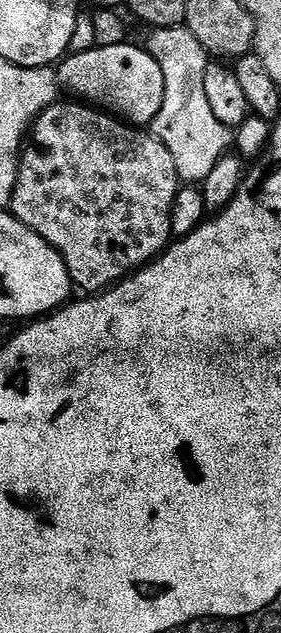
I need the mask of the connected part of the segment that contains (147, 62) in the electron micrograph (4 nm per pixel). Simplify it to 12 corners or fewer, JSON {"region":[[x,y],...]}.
{"region":[[124,42],[66,55],[70,97],[134,126],[163,106],[163,70]]}

